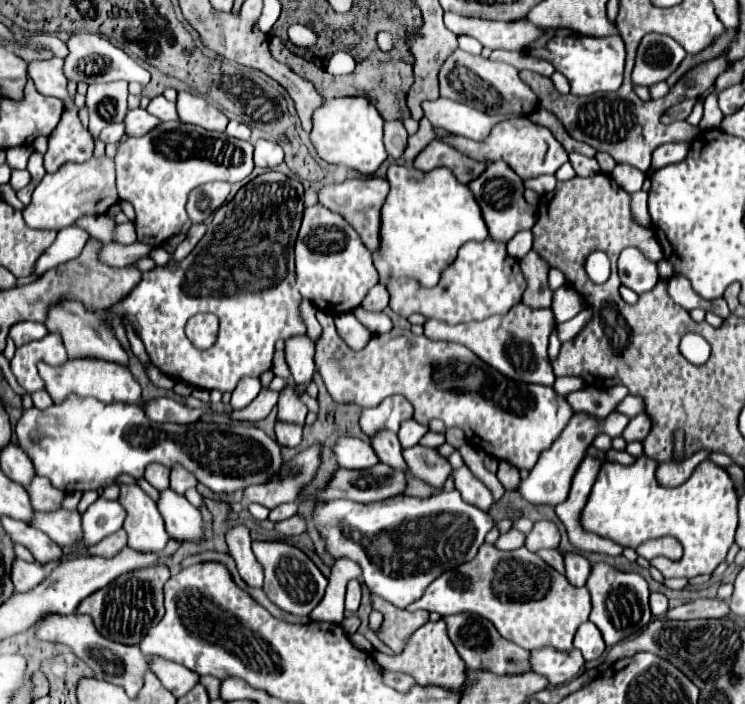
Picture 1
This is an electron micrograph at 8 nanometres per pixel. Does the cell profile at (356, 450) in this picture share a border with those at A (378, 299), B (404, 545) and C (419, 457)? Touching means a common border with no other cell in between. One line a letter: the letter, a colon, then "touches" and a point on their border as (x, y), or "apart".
A: apart
B: apart
C: apart

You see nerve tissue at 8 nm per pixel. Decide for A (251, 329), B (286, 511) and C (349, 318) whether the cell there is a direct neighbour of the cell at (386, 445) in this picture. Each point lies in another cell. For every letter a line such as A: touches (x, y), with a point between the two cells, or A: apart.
A: apart
B: apart
C: apart

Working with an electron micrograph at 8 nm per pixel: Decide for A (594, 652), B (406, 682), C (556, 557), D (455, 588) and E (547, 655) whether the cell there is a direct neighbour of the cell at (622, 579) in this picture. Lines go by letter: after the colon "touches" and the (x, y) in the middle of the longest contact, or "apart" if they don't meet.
A: touches (600, 632)
B: apart
C: apart
D: touches (590, 601)
E: apart

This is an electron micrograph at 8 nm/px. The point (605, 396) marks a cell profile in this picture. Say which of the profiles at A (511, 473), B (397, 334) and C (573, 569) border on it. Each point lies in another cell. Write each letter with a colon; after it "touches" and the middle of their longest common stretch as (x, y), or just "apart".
A: apart
B: touches (570, 405)
C: apart

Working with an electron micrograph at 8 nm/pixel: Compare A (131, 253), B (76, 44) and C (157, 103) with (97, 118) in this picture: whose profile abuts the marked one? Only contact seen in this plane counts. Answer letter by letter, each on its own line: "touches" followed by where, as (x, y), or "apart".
A: apart
B: touches (110, 81)
C: apart

